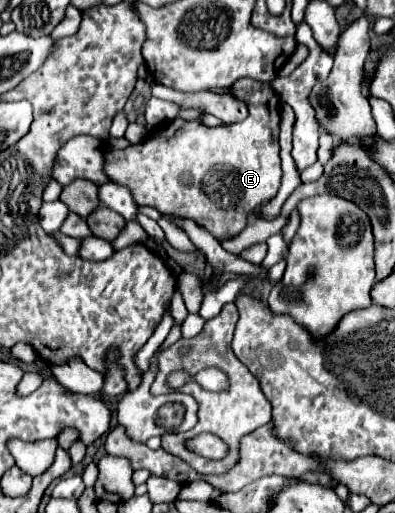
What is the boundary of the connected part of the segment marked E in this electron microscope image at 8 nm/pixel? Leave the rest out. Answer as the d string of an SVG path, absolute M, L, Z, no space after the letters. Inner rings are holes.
M241 79L233 85L233 95L237 95L241 101L247 103L249 107L249 115L247 119L239 121L239 123L233 123L233 125L221 125L221 127L205 127L205 129L199 129L199 122L185 121L185 119L173 119L169 121L165 126L162 125L159 129L151 131L139 145L135 147L127 147L127 149L121 150L108 150L107 151L107 175L113 177L113 181L121 183L121 185L127 185L135 199L141 203L141 205L149 205L153 209L157 209L159 213L177 213L181 217L187 217L187 219L193 219L197 225L201 225L203 229L207 229L209 233L213 233L217 239L231 239L231 237L237 237L245 225L247 225L247 219L249 215L265 201L273 199L279 191L279 185L281 185L281 161L279 161L279 139L277 139L277 133L275 129L279 129L279 97L275 95L275 91L269 87L269 83L259 83L259 81L253 81L253 79ZM166 130L171 130L169 137L166 137Z

